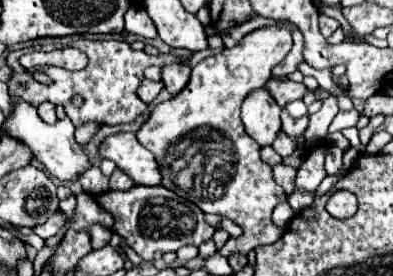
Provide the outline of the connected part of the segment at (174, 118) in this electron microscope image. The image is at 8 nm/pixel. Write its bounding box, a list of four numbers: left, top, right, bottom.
[137,22,295,258]

